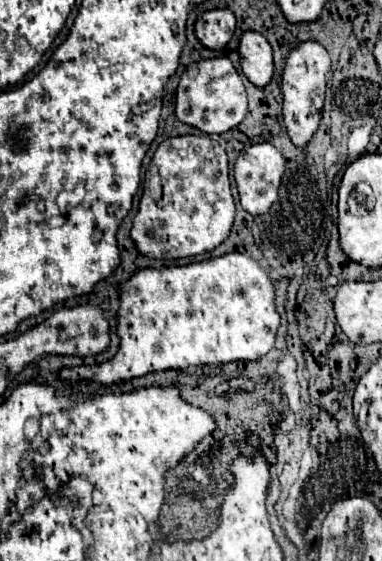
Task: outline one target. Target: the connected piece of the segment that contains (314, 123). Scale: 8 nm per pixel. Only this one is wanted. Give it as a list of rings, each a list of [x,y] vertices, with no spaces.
[[[314,40],[300,42],[286,54],[282,70],[282,118],[288,136],[296,146],[306,146],[319,127],[328,72],[330,72],[330,56],[320,42]]]

